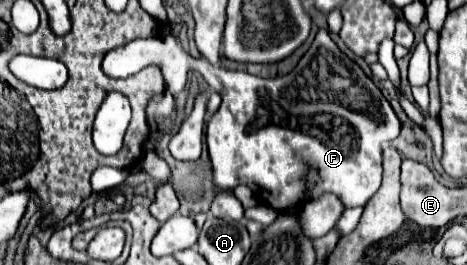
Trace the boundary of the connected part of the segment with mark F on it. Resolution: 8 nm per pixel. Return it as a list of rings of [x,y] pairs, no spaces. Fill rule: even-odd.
[[[321,28],[321,30],[317,32],[317,36],[315,36],[311,48],[309,48],[309,50],[305,52],[305,56],[299,60],[297,68],[295,68],[291,74],[281,76],[281,78],[269,78],[269,80],[265,80],[265,78],[251,76],[251,74],[247,74],[247,72],[231,72],[231,70],[213,66],[213,64],[210,64],[206,60],[204,61],[203,58],[194,59],[189,52],[185,52],[185,50],[179,46],[179,42],[177,42],[171,34],[161,34],[161,36],[157,36],[157,38],[145,38],[145,40],[133,40],[133,42],[121,46],[121,48],[115,48],[115,50],[107,52],[107,76],[109,76],[109,78],[127,78],[127,76],[133,76],[133,74],[137,74],[141,68],[147,66],[147,60],[165,60],[165,64],[163,64],[163,74],[165,74],[167,90],[169,90],[169,92],[181,92],[181,90],[185,88],[189,70],[199,70],[201,76],[205,78],[205,82],[207,82],[215,92],[219,92],[219,96],[221,96],[221,106],[219,106],[217,114],[213,114],[211,120],[207,122],[207,134],[205,134],[205,138],[207,138],[207,148],[209,148],[211,170],[213,170],[213,184],[215,184],[217,188],[221,188],[221,190],[235,190],[235,188],[241,186],[241,184],[243,184],[243,186],[249,186],[249,188],[253,190],[253,194],[259,196],[261,202],[269,204],[269,206],[271,206],[273,210],[277,210],[277,212],[285,212],[285,210],[297,208],[297,206],[301,206],[301,204],[305,204],[305,202],[317,200],[317,198],[319,198],[321,194],[325,194],[325,192],[331,192],[331,194],[339,196],[339,198],[341,198],[341,204],[345,204],[345,208],[365,206],[365,204],[373,198],[373,194],[379,190],[379,186],[381,186],[381,170],[383,170],[383,168],[381,168],[381,162],[383,162],[383,142],[395,140],[395,138],[401,134],[401,122],[399,122],[395,110],[391,108],[391,104],[387,102],[387,98],[383,96],[383,92],[379,90],[379,86],[363,72],[363,68],[361,68],[359,64],[355,64],[351,58],[347,58],[347,56],[339,50],[339,46],[329,38],[329,32],[327,32],[325,28]],[[311,170],[315,170],[315,172],[319,174],[319,182],[315,182],[315,184],[309,188],[307,176],[309,176]]]

